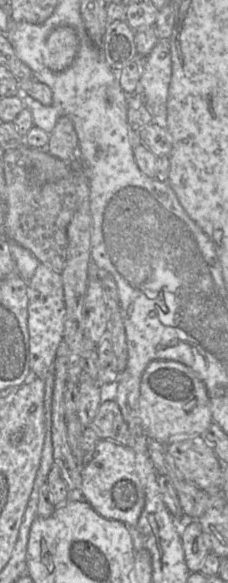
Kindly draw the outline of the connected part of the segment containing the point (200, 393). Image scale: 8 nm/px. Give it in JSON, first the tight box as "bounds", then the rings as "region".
{"bounds":[139,361,212,444],"region":[[[151,361],[141,378],[139,417],[145,435],[162,444],[203,436],[212,423],[207,389],[188,366],[177,361]]]}

